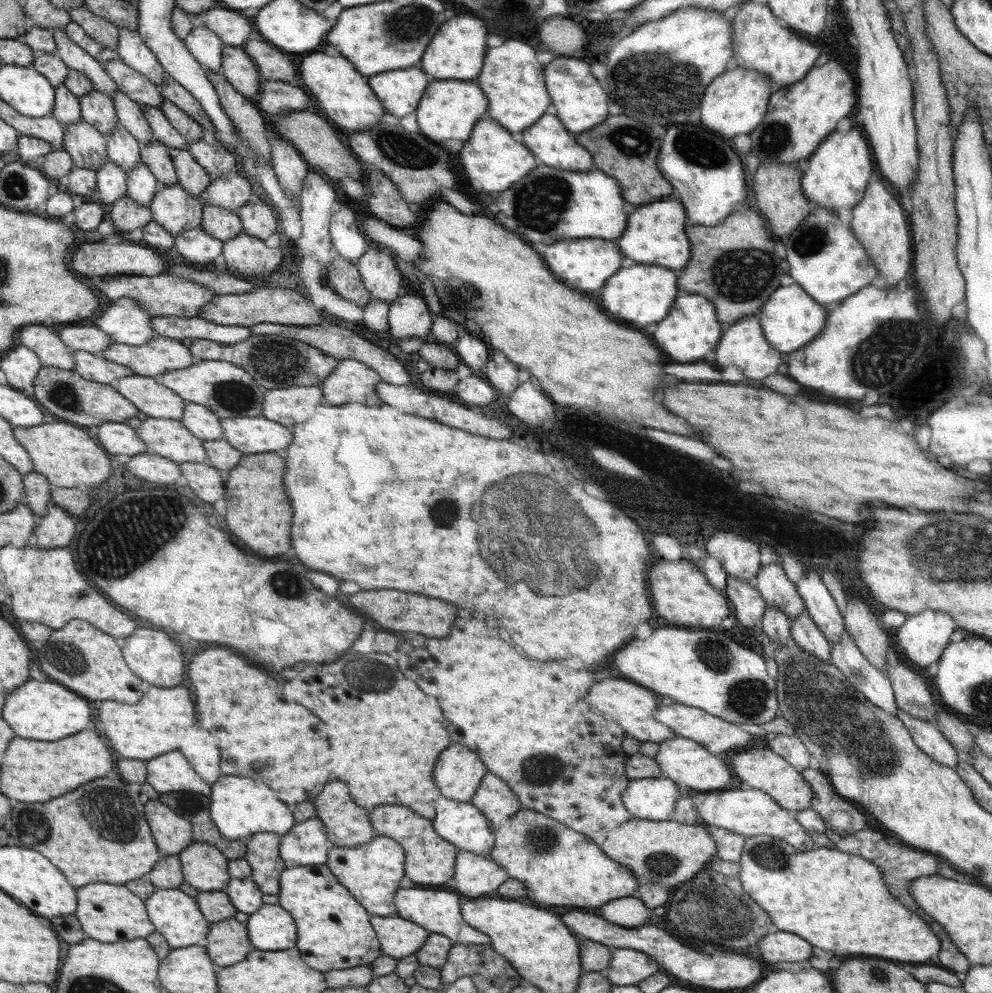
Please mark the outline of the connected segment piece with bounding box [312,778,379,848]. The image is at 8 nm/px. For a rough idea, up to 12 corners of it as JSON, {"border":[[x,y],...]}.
{"border":[[330,780],[312,801],[333,846],[370,843],[379,833],[348,784]]}

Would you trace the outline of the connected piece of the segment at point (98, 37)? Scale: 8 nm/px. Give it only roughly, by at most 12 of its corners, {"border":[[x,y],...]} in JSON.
{"border":[[83,4],[71,20],[90,38],[117,52],[119,29]]}

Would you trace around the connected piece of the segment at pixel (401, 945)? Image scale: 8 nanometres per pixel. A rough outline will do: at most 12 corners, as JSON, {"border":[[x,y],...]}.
{"border":[[372,916],[382,954],[415,954],[431,934],[400,916]]}

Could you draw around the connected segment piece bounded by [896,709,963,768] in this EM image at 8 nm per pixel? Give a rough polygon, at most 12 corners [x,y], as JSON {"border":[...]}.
{"border":[[898,709],[915,744],[932,759],[955,768],[963,757],[934,722]]}

